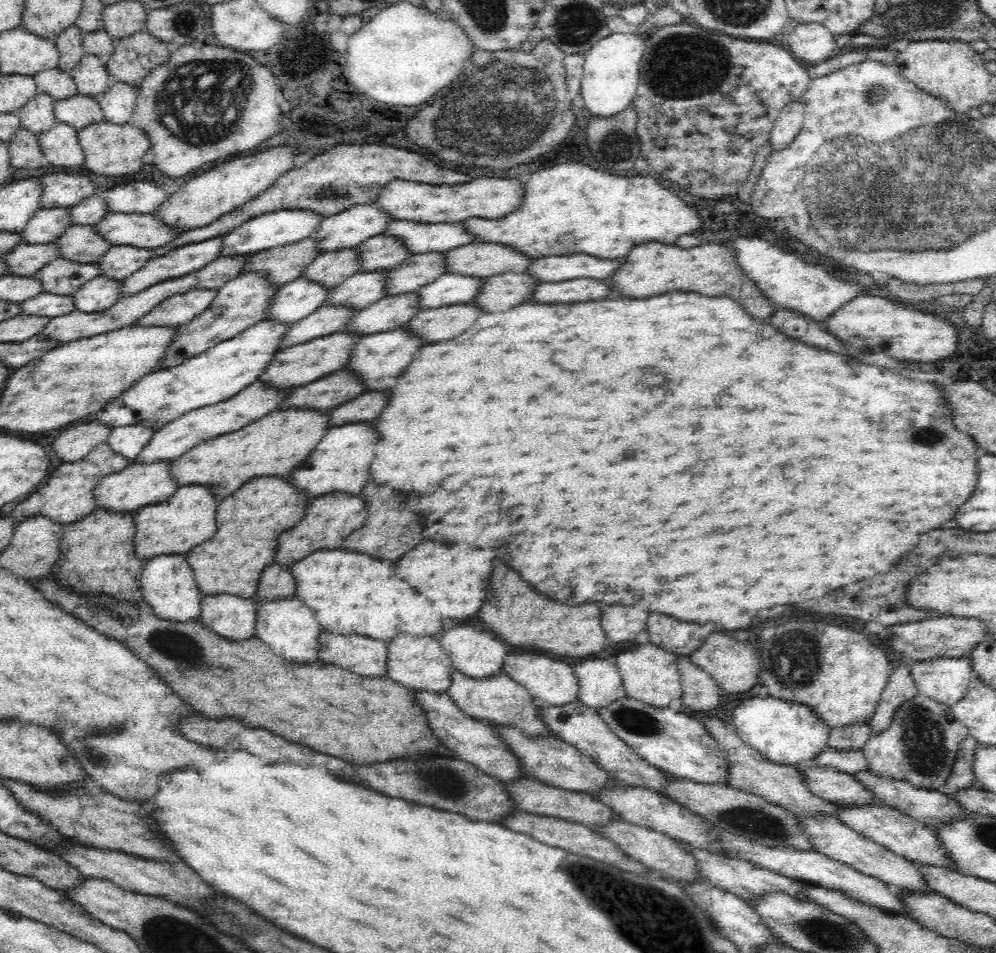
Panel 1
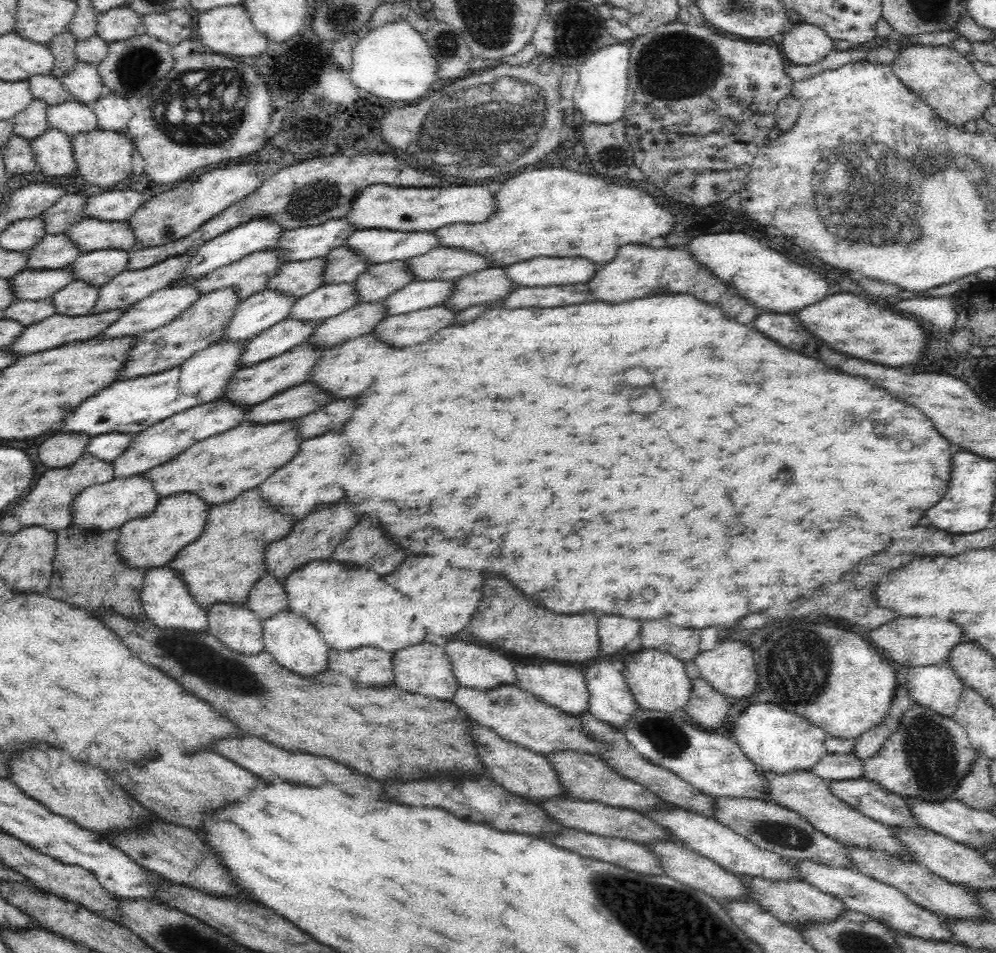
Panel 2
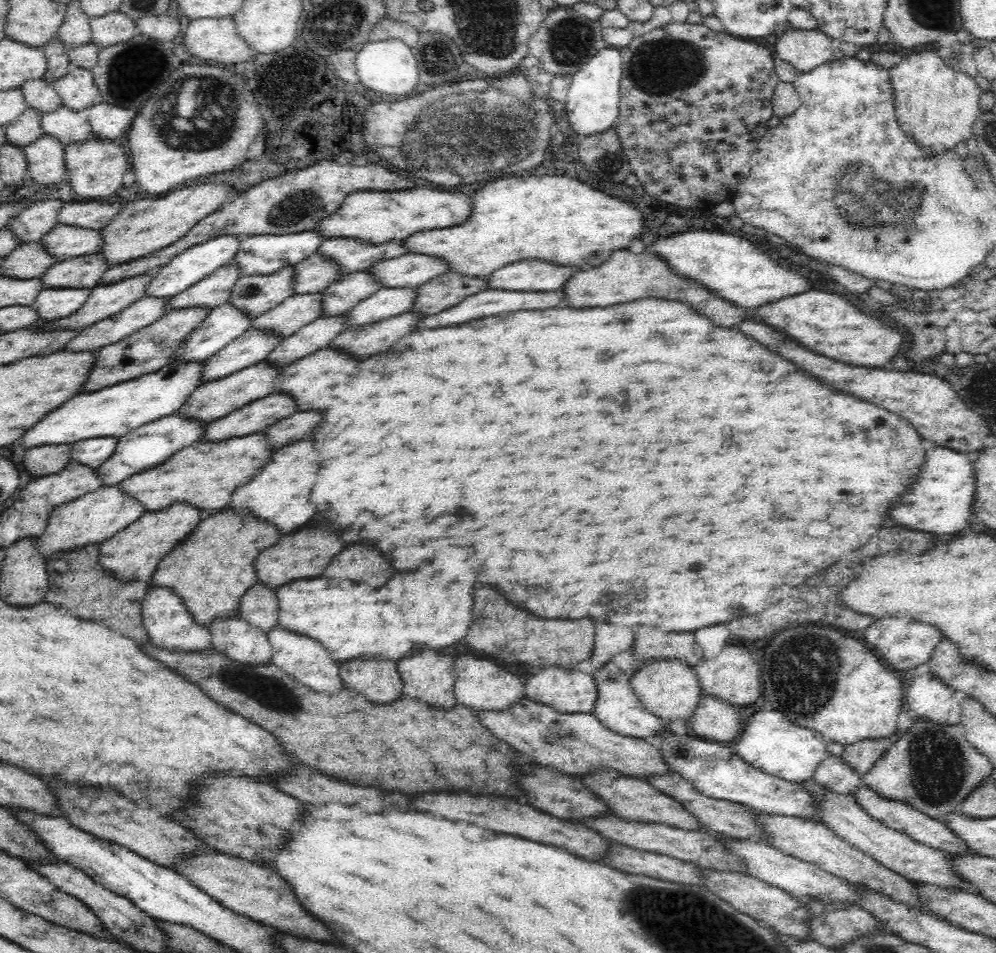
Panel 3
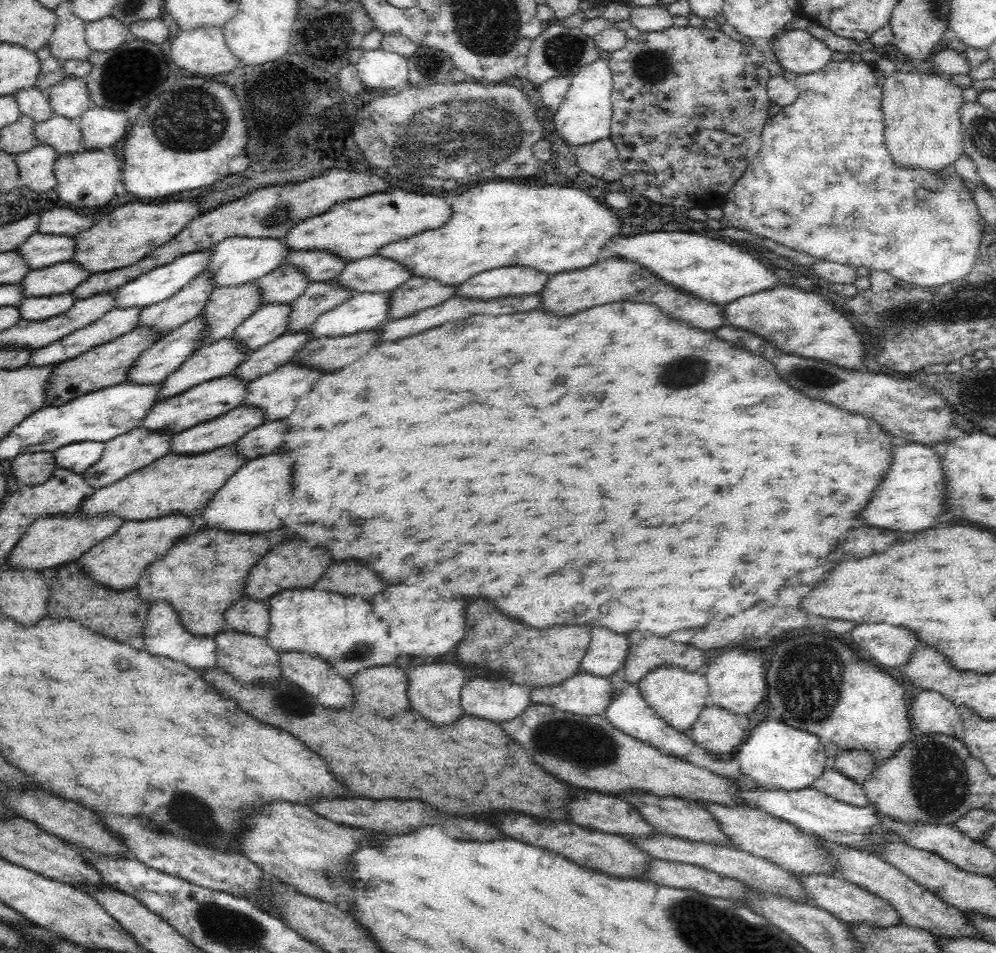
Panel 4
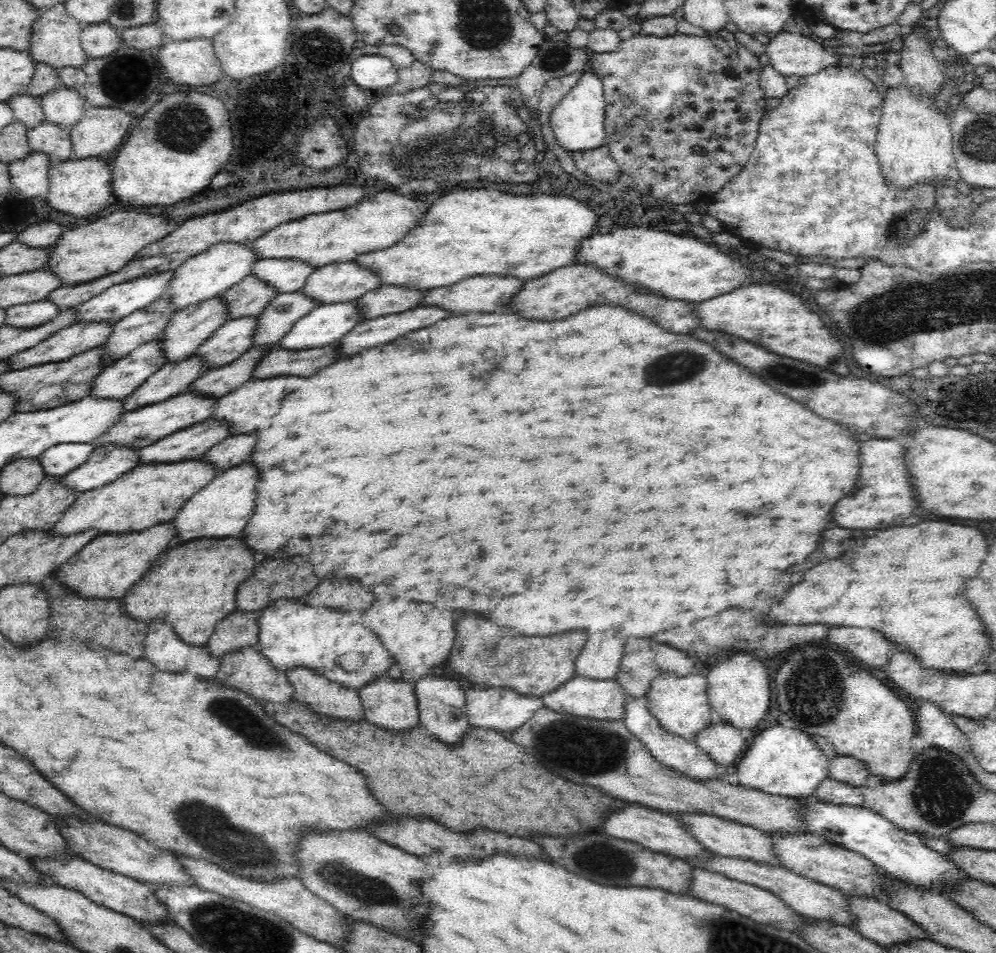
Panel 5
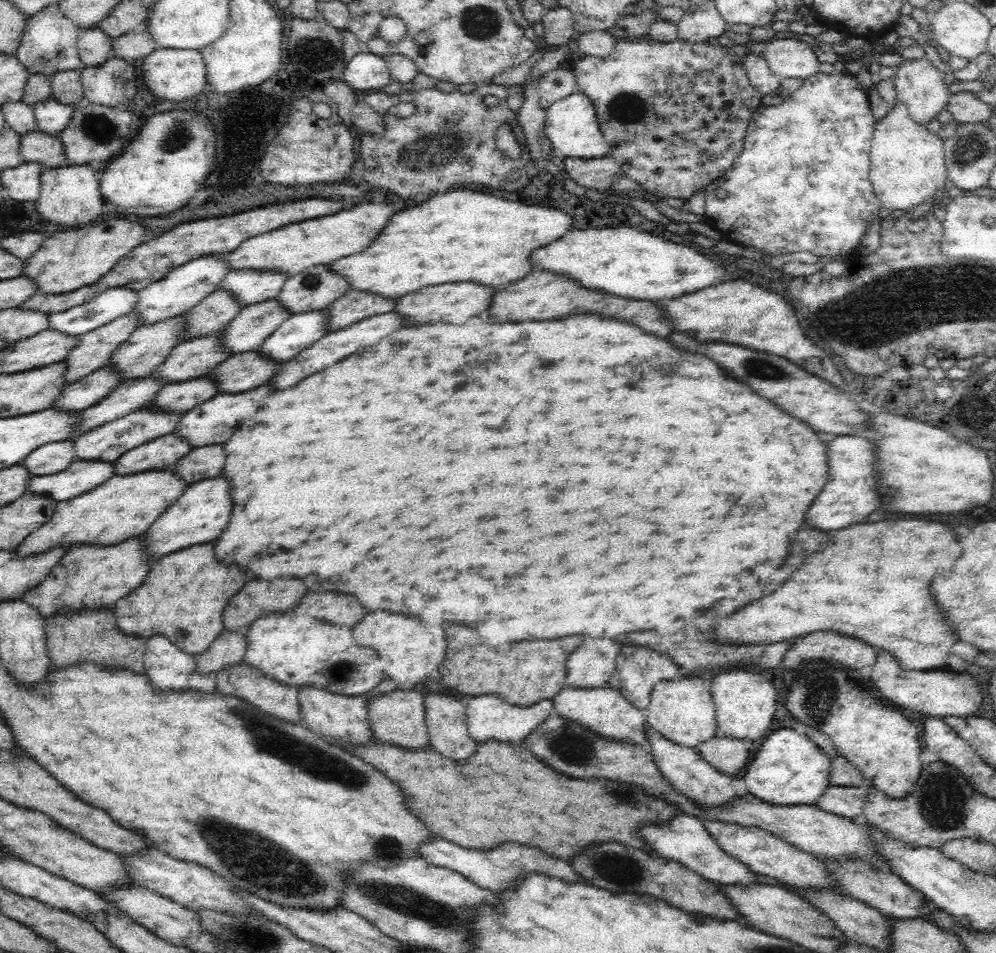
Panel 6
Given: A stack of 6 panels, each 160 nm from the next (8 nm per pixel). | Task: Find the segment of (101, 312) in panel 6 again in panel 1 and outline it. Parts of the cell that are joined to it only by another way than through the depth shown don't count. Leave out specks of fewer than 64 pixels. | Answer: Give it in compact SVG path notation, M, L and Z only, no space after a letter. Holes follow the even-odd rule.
M280 209L276 212L262 214L257 218L249 219L242 226L235 228L230 234L223 236L223 250L220 256L234 256L234 254L256 254L272 247L295 244L302 239L312 237L322 224L324 217L315 210Z

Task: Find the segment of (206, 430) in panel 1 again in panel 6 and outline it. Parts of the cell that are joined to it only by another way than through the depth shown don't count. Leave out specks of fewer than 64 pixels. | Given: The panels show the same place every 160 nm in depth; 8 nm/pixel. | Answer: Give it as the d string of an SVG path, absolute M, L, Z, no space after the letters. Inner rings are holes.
M76 459L58 474L34 477L27 490L62 502L95 489L114 475L115 461Z

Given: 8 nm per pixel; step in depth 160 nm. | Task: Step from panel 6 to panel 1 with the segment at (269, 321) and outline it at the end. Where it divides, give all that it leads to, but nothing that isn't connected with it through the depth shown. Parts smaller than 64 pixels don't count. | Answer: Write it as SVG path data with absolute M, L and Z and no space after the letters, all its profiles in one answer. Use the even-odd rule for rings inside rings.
M422 252L412 254L402 265L390 270L387 281L389 293L418 292L419 288L434 282L446 274L445 252Z

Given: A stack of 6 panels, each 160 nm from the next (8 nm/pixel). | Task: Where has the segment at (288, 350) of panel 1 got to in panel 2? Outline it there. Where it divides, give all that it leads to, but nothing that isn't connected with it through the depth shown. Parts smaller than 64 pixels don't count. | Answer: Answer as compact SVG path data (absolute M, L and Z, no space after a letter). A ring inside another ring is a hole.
M306 341L294 346L292 350L284 352L284 354L244 367L235 374L230 384L227 385L225 393L220 397L234 401L240 406L252 407L260 404L286 389L306 383L311 377L312 370L316 370L317 362L323 357L323 352L326 350L323 346L315 346L315 344Z

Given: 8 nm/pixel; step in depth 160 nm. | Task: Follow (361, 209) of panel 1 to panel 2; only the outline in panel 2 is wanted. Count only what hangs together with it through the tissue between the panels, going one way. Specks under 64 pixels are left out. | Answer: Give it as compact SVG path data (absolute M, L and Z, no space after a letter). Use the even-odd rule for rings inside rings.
M345 217L332 218L318 226L287 230L279 238L276 247L285 260L320 258L344 245L356 231L358 228Z

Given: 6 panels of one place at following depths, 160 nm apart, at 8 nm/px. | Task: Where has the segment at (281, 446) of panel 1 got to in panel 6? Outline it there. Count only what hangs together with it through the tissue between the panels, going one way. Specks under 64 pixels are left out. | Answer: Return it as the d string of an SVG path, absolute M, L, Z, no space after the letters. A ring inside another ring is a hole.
M171 468L114 475L95 489L70 500L57 502L52 518L44 526L29 534L16 552L24 556L43 554L54 546L67 548L84 544L113 546L143 534L188 488L188 484L180 480L179 474L170 472Z

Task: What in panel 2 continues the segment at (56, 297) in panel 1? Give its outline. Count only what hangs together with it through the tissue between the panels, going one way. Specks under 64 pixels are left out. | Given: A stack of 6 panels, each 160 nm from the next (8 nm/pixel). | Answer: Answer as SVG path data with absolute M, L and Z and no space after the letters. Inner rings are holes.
M16 300L6 310L3 310L5 318L11 318L24 326L28 326L56 314L53 300Z

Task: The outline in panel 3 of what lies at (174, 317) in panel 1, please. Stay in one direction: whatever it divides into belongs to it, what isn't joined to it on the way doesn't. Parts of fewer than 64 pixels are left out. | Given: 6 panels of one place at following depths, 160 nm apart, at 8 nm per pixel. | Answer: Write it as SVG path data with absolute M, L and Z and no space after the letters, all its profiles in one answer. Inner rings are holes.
M146 294L146 296L137 300L134 304L128 306L128 308L122 310L122 312L95 322L92 326L83 328L80 334L76 335L65 348L62 349L70 351L97 351L109 344L120 342L124 337L134 334L137 330L156 322L162 315L170 312L170 310L172 310L171 306L169 306L171 298L172 296L160 298Z

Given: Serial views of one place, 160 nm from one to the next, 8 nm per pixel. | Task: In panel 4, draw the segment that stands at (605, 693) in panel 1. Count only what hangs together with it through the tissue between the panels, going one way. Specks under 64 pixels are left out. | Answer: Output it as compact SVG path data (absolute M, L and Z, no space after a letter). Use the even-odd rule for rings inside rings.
M624 665L616 669L608 678L612 686L612 700L608 702L608 706L603 712L604 717L614 728L624 734L628 734L636 740L647 742L664 754L671 754L684 759L684 756L690 752L690 748L694 746L692 740L683 732L670 726L654 709L650 708L640 695L640 689L636 685L630 685L630 683L624 681L620 674L624 674Z

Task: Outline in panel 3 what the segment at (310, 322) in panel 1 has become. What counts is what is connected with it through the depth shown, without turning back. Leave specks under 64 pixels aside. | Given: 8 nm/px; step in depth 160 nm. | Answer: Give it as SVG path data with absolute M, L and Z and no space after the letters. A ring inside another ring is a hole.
M252 327L206 360L203 379L226 378L262 362L285 338L271 330Z

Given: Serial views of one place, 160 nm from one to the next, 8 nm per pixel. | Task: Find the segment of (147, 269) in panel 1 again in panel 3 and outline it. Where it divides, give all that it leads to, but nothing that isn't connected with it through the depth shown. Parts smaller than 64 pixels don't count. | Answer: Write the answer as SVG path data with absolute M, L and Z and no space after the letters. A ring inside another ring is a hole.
M155 271L120 279L117 282L98 284L91 289L84 306L68 318L55 321L38 319L33 328L61 328L62 330L80 330L92 326L95 322L122 312L131 304L147 294L147 286L153 281Z

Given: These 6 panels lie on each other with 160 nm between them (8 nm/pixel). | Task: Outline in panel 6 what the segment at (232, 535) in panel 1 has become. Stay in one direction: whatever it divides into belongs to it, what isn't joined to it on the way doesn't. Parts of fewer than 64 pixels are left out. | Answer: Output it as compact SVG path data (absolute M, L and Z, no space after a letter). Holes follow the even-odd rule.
M200 544L152 560L144 584L115 602L112 608L120 632L144 638L164 634L180 650L197 656L225 628L224 608L244 586L242 582L246 582L246 576L238 566L218 564L214 544Z

